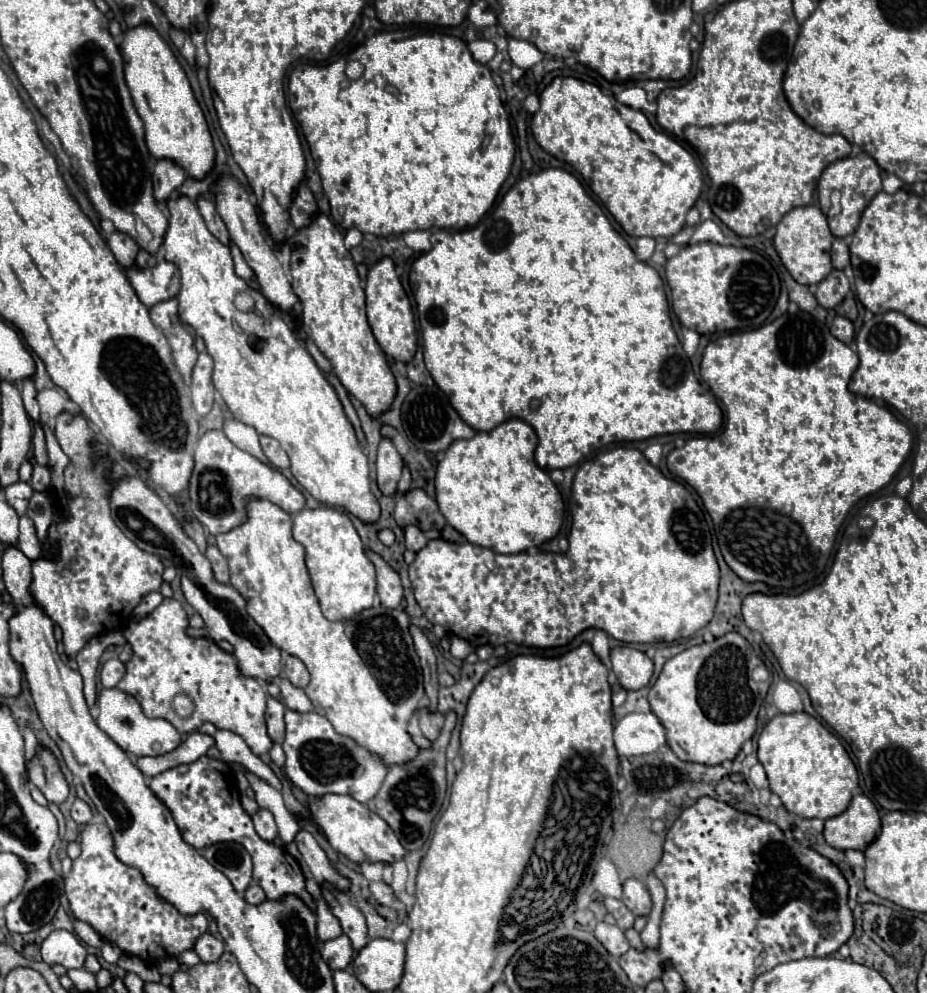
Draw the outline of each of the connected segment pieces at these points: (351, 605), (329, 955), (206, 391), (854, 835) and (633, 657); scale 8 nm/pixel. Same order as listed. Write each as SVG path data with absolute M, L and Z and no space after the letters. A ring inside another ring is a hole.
M332 507L302 509L292 517L292 535L306 551L306 567L326 619L352 619L360 611L372 607L376 595L376 571L368 561L348 515Z
M346 935L326 941L324 949L322 949L322 957L332 971L346 969L346 965L352 961L352 955L354 955L354 949L352 949L352 943Z
M204 351L200 353L194 373L192 373L192 403L198 415L206 415L214 403L214 385L212 385L212 357Z
M856 795L848 809L824 823L824 839L830 847L864 851L880 831L880 815L866 795Z
M626 645L614 647L612 651L614 651L614 673L618 677L618 683L626 691L638 691L646 687L654 671L652 659L646 653Z

